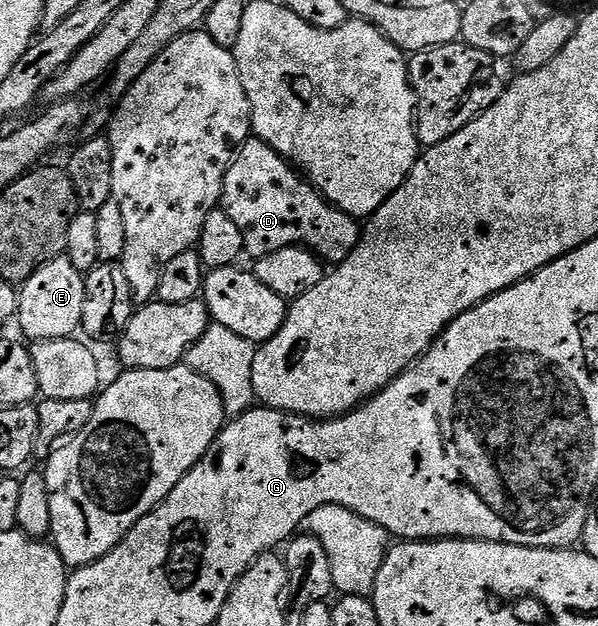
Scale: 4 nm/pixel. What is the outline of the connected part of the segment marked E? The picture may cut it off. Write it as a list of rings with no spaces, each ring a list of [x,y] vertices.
[[[64,253],[49,259],[21,284],[16,327],[27,340],[68,339],[79,334],[84,317],[86,276]]]

